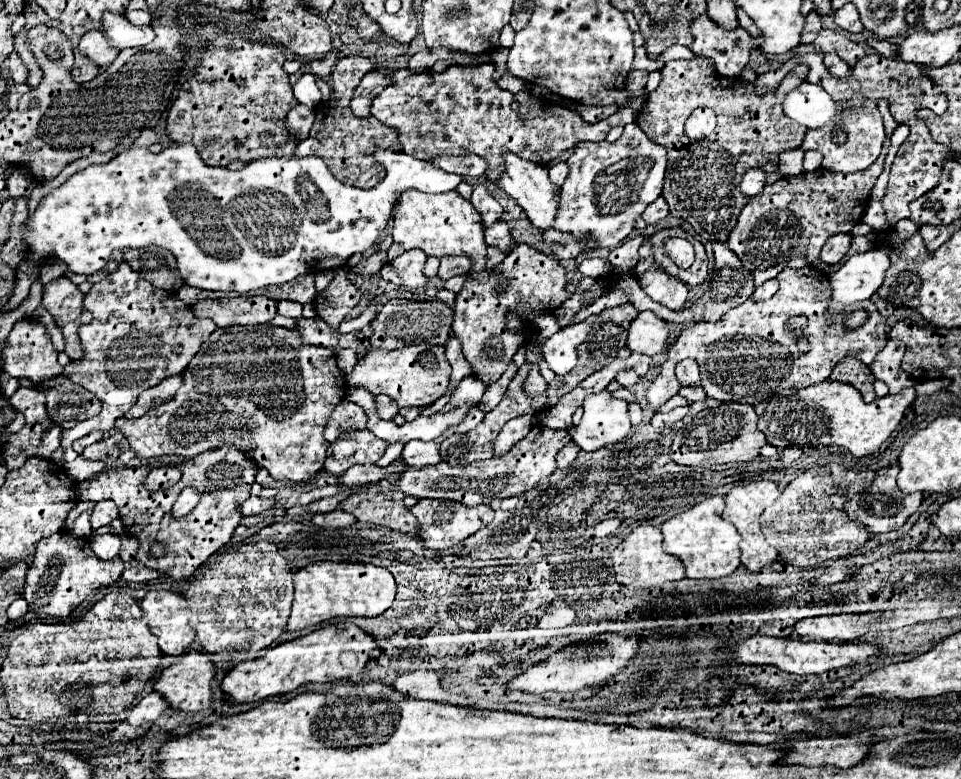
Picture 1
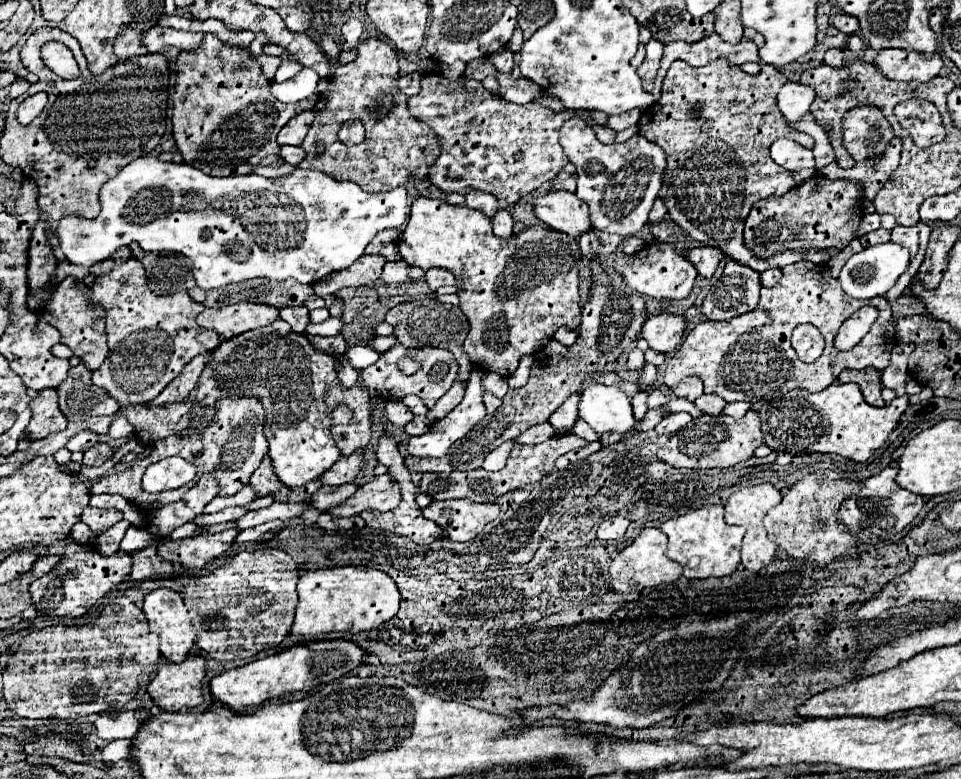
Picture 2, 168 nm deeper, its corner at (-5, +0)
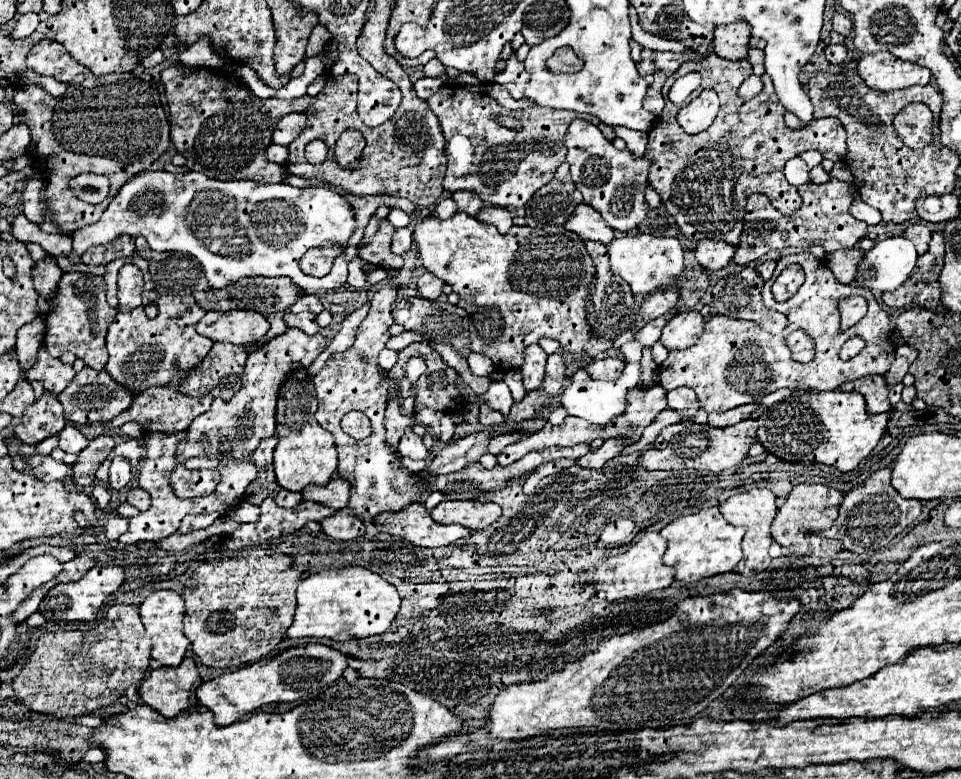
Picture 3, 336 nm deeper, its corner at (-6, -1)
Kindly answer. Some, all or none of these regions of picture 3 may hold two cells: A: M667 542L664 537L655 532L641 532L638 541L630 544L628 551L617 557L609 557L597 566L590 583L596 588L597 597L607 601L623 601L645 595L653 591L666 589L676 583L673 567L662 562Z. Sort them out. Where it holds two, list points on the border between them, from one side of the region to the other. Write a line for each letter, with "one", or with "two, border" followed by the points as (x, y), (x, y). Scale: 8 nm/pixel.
A: one

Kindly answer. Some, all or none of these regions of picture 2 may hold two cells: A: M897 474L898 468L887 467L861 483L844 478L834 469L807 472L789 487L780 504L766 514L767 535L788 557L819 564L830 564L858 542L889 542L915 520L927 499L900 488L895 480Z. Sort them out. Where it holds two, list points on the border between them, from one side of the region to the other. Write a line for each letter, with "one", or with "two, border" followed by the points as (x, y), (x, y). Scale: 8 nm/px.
A: two, border (862, 483), (860, 490), (847, 497), (837, 512), (837, 517), (860, 541)

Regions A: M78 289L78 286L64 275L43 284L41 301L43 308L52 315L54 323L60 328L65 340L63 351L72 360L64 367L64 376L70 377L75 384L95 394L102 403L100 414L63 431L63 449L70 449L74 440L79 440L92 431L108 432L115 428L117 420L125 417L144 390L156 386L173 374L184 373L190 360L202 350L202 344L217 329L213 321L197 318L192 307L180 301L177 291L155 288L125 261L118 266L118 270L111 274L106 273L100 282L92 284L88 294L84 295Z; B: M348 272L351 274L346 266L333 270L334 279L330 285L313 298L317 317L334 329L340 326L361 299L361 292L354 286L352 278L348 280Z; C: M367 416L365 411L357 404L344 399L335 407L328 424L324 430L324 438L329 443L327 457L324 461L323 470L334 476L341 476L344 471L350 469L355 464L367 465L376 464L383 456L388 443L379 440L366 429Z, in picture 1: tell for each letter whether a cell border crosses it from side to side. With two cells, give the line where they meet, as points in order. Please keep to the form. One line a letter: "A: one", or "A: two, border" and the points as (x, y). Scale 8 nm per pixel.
A: two, border (85, 295), (82, 304), (92, 317), (78, 329), (83, 357), (72, 361)
B: one
C: two, border (365, 429), (342, 433), (333, 442), (329, 443)

